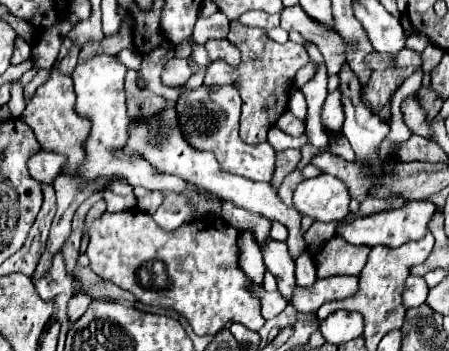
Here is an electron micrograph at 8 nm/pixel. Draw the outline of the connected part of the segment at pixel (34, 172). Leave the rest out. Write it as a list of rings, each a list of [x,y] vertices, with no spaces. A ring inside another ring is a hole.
[[[40,150],[28,160],[28,172],[40,184],[54,184],[54,180],[66,172],[66,158],[62,154]]]

